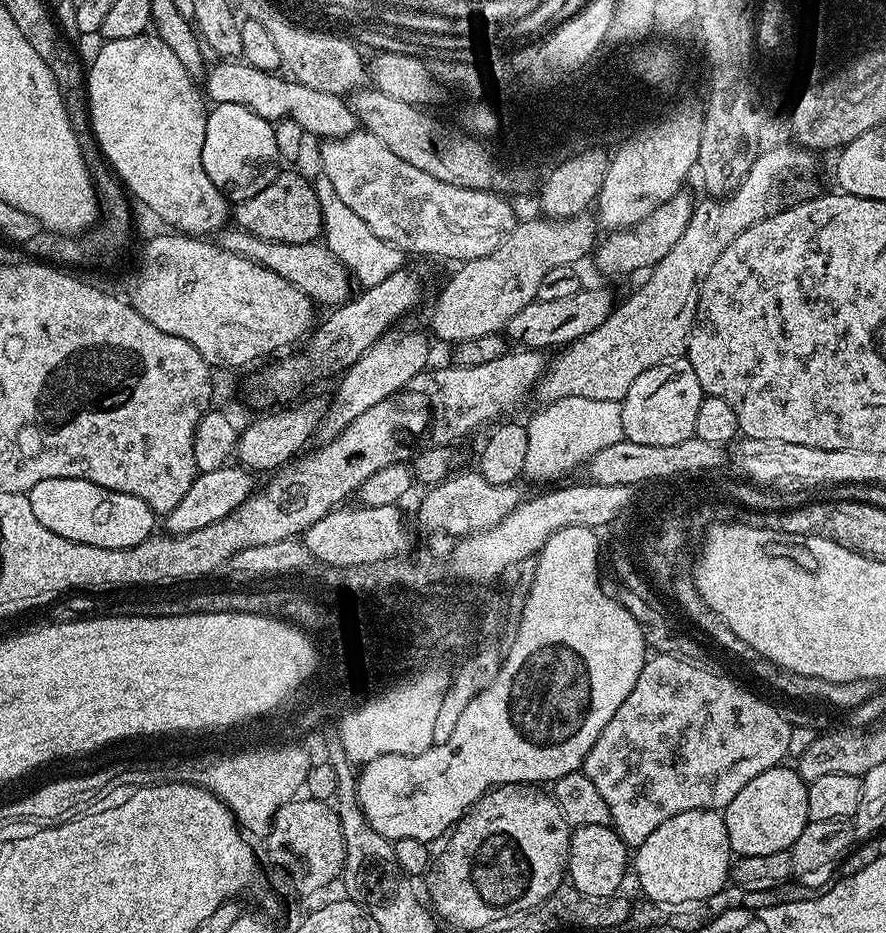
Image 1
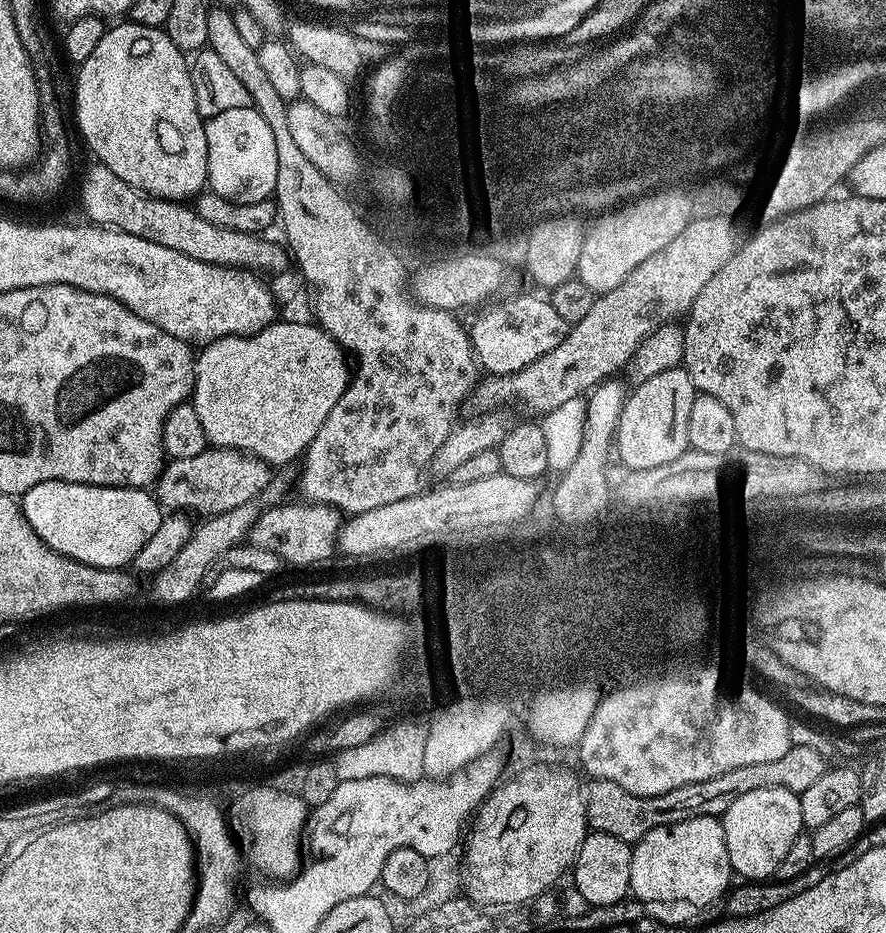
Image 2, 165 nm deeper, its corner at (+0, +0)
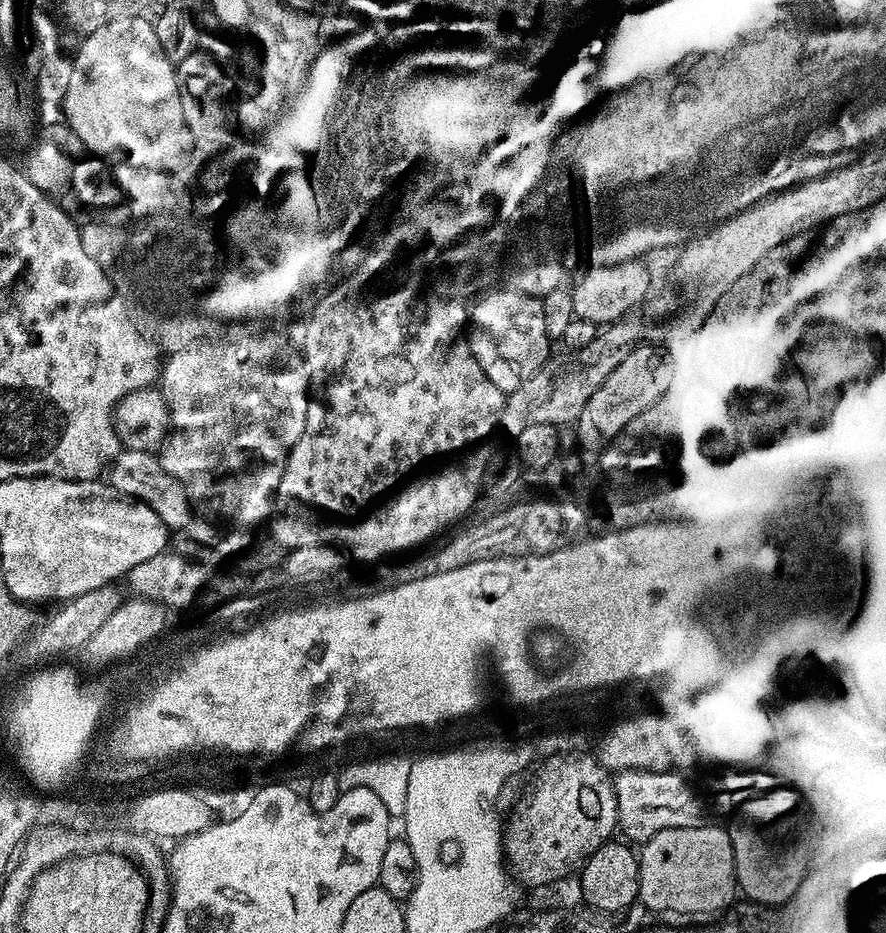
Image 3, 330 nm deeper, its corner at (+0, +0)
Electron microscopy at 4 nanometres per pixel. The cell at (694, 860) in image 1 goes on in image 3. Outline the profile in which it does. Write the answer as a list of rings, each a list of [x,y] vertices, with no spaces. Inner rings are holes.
[[[709,822],[693,828],[671,828],[643,841],[638,852],[639,903],[652,912],[716,912],[727,909],[738,885],[727,831]]]

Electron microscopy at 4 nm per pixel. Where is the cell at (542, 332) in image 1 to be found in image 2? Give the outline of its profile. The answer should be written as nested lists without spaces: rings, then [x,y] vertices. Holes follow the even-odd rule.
[[[512,296],[509,300],[500,300],[497,304],[490,305],[485,312],[477,314],[472,328],[470,324],[470,339],[479,367],[483,371],[485,368],[485,373],[505,376],[507,372],[522,370],[530,362],[542,358],[542,354],[554,350],[554,346],[558,346],[558,342],[562,342],[562,338],[568,333],[569,327],[567,322],[558,318],[558,310],[554,310],[551,299],[544,297],[543,300],[540,296]]]

